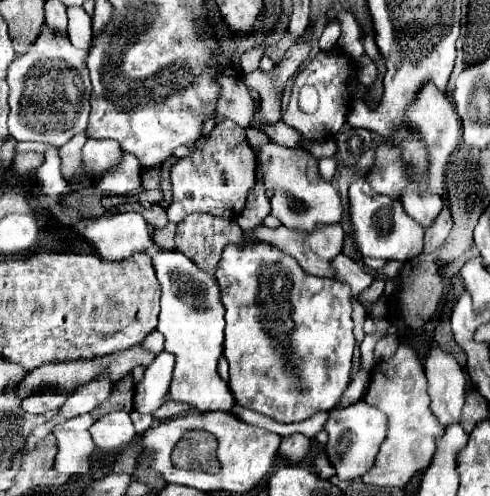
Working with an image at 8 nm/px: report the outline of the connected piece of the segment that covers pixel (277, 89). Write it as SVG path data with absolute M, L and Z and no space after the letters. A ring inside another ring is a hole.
M307 31L293 49L287 51L283 63L279 63L271 73L253 71L243 77L243 83L261 95L261 117L269 123L279 121L281 117L281 93L285 89L285 81L293 77L299 65L311 53L311 31Z

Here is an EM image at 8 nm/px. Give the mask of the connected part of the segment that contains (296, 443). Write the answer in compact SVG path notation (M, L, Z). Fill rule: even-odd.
M295 433L291 437L283 437L281 447L279 447L279 453L293 463L301 463L309 455L309 451L311 451L311 439L301 433Z

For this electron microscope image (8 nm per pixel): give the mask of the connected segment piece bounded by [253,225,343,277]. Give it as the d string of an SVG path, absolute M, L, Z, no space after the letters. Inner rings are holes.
M327 225L327 227L317 227L313 233L305 233L305 231L295 231L295 229L287 229L287 227L277 227L277 229L269 229L269 227L257 227L253 231L253 237L265 243L271 243L279 249L283 249L285 253L289 253L291 257L297 259L297 263L311 275L317 277L335 277L335 269L333 269L333 257L341 253L343 249L343 229L341 225Z

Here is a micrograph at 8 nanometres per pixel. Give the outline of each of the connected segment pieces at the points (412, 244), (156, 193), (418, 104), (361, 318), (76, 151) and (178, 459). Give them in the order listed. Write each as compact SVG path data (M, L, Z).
M357 175L357 179L349 187L349 205L351 205L351 223L355 231L355 243L363 257L377 259L393 259L393 261L409 261L423 251L423 229L413 221L401 201L393 201L385 195L373 193L365 175Z
M159 189L155 190L143 190L135 197L139 202L148 202L150 204L159 204L163 200L163 192Z
M425 85L415 101L409 105L407 109L407 119L411 125L415 125L415 129L421 133L425 145L429 147L429 171L425 177L425 183L429 185L429 189L437 195L445 193L445 165L449 163L449 155L453 151L457 151L459 141L461 141L461 121L457 117L457 111L451 103L451 99L447 97L447 93L441 93L435 85Z
M353 299L353 333L357 343L361 343L361 341L363 341L363 337L365 337L365 333L363 333L363 323L365 323L365 319L367 319L365 309L363 309L363 307Z
M81 133L77 137L73 137L69 143L65 143L59 149L61 155L61 175L67 183L73 183L73 179L77 177L77 173L81 171L81 149L87 141L87 135Z
M189 431L173 451L173 463L183 469L195 471L217 471L217 441L211 433Z

